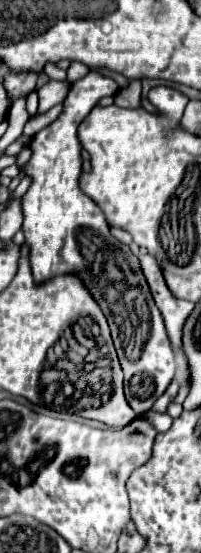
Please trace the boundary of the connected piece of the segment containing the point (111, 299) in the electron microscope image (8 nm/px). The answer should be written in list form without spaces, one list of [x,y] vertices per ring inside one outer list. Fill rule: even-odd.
[[[90,71],[86,77],[72,83],[64,101],[64,111],[58,119],[32,137],[32,157],[24,165],[24,175],[28,175],[32,183],[22,197],[22,231],[30,245],[30,265],[36,283],[56,275],[76,273],[102,307],[124,371],[126,401],[140,415],[152,409],[154,401],[170,385],[176,371],[174,353],[138,257],[132,255],[128,245],[110,235],[102,209],[80,189],[82,145],[78,139],[78,125],[102,97],[114,95],[116,89],[116,81]]]

